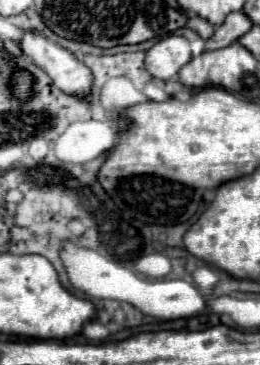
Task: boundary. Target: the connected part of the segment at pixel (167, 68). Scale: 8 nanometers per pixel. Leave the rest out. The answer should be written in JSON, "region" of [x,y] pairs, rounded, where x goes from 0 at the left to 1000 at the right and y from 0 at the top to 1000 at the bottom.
{"region":[[[642,99],[612,110],[581,137],[565,137],[558,181],[619,219],[665,214],[712,175],[735,170],[735,126],[704,99]]]}

